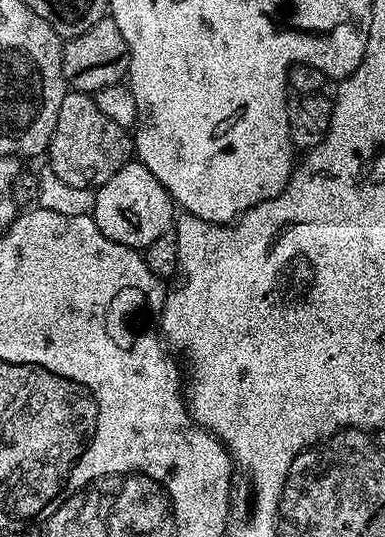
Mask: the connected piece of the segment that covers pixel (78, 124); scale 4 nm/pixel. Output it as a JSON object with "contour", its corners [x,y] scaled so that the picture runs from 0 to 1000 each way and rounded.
{"contour":[[[169,169],[119,285],[122,311],[135,313],[161,339],[247,354],[286,339],[345,291],[348,261],[335,240],[306,235],[306,227],[286,227],[231,173]]]}

